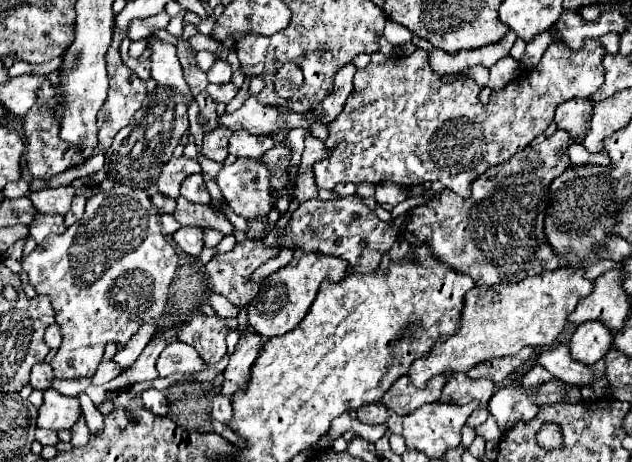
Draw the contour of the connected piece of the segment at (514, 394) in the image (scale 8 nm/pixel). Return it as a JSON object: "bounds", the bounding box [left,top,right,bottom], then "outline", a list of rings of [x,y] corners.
{"bounds":[489,381,563,435],"outline":[[[551,381],[537,389],[523,389],[517,387],[505,387],[499,389],[491,401],[489,401],[489,413],[495,417],[501,433],[505,435],[515,423],[530,421],[537,413],[539,405],[551,405],[563,399],[561,395],[563,381]]]}

